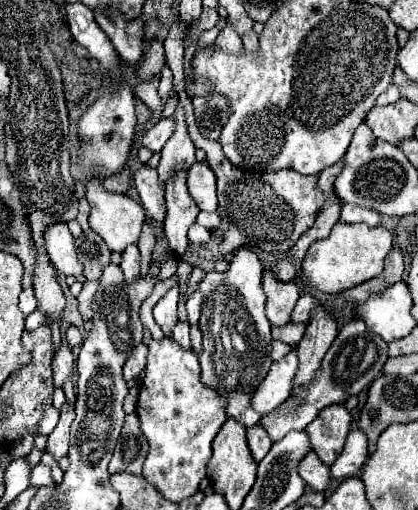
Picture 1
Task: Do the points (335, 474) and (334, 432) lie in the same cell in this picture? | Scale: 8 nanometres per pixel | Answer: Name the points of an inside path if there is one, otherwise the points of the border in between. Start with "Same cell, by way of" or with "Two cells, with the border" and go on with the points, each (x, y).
Two cells, with the border (329, 467), (342, 451), (346, 436), (352, 427)

